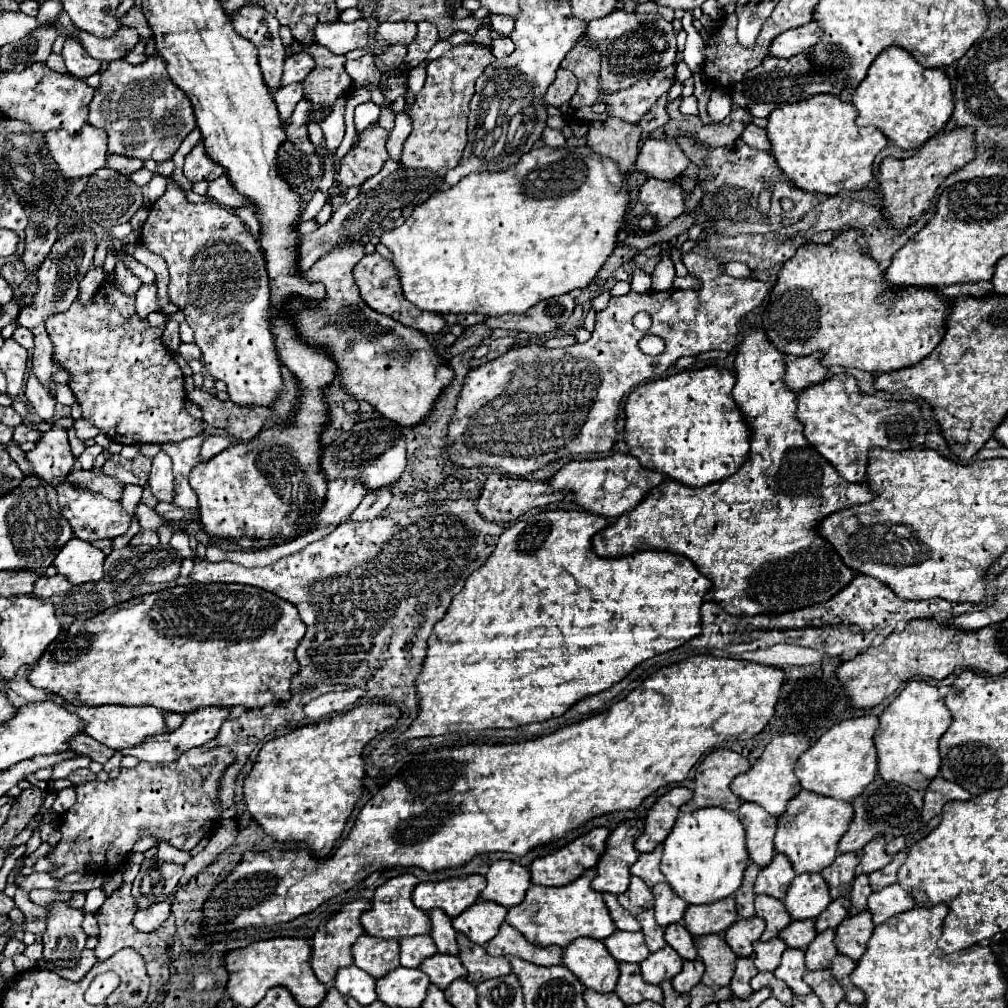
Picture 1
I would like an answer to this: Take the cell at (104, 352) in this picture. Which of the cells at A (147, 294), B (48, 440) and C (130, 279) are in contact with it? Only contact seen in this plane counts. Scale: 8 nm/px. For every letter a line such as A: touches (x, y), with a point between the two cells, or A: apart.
A: touches (136, 311)
B: apart
C: touches (118, 288)

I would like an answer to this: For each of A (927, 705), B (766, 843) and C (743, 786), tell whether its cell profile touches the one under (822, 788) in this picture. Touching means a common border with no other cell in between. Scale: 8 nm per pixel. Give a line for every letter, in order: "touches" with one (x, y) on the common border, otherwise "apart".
A: touches (875, 746)
B: apart
C: touches (795, 764)

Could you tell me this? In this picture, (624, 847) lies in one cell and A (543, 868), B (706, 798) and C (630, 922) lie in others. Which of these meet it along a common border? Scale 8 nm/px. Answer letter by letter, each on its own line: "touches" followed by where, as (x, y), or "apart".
A: touches (604, 849)
B: apart
C: touches (610, 893)

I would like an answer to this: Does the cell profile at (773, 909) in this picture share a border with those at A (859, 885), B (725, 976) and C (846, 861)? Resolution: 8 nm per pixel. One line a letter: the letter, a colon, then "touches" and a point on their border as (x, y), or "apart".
A: apart
B: apart
C: apart

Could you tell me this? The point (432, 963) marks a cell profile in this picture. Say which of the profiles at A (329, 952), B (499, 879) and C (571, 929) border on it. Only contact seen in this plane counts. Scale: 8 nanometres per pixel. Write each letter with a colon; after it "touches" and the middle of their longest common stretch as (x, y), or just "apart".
A: apart
B: apart
C: apart

